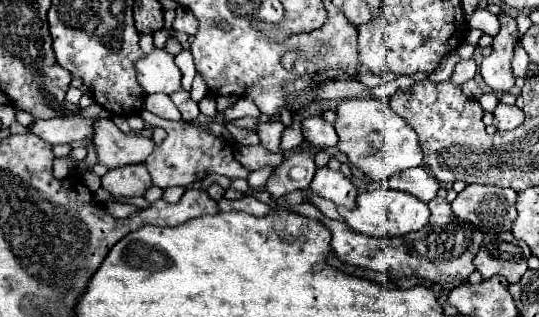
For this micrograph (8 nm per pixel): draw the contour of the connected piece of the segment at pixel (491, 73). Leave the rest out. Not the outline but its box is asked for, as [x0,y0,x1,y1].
[480,20,520,92]

